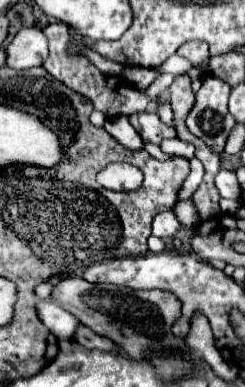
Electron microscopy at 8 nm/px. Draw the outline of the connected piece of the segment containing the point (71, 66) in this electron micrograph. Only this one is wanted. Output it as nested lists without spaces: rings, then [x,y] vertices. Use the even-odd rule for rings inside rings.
[[[52,22],[50,26],[44,28],[44,34],[50,40],[50,56],[44,60],[42,68],[46,68],[48,74],[52,74],[58,82],[66,84],[70,90],[86,96],[92,104],[94,110],[104,112],[106,116],[130,116],[134,112],[146,110],[146,96],[144,90],[138,90],[134,86],[126,86],[124,82],[116,82],[116,88],[110,86],[108,78],[86,58],[86,56],[70,56],[68,50],[68,24],[66,22]]]

